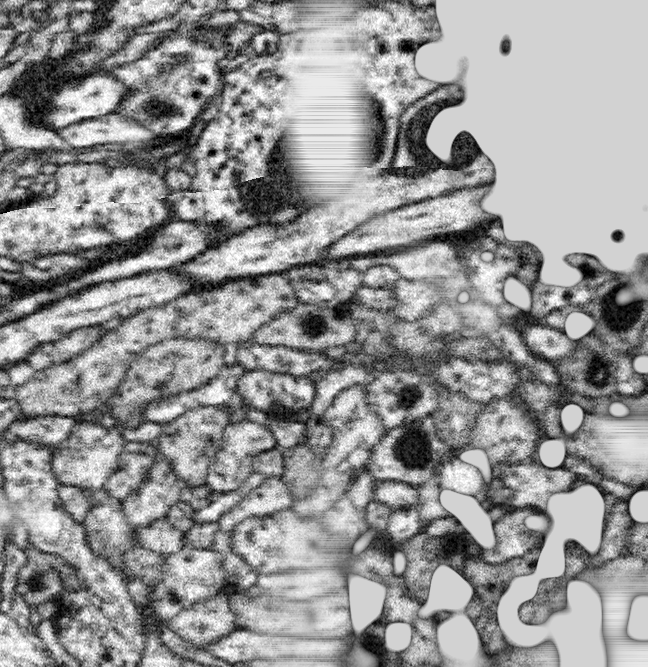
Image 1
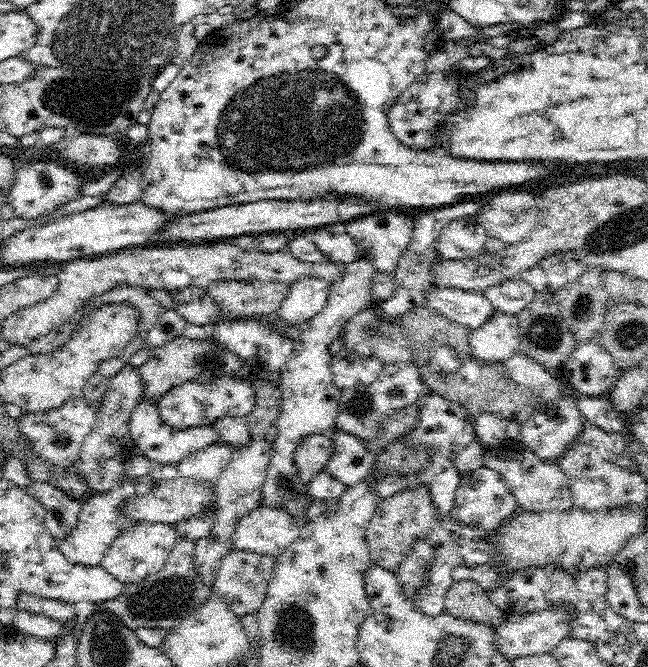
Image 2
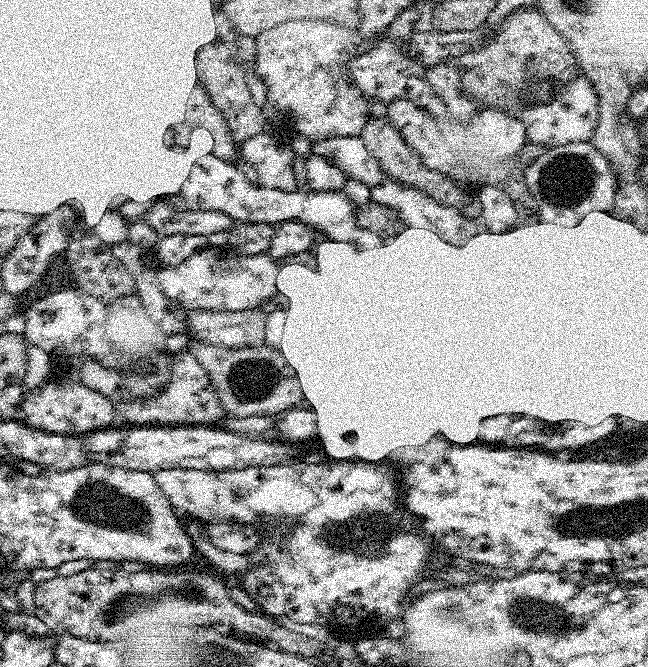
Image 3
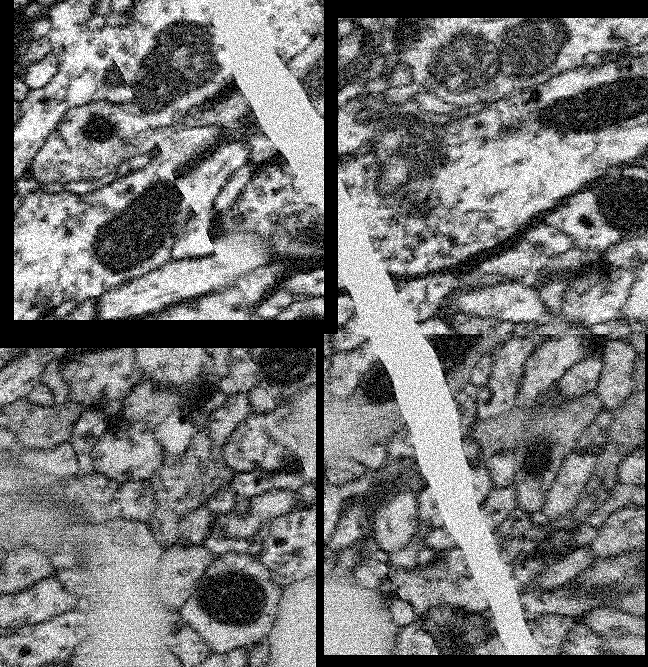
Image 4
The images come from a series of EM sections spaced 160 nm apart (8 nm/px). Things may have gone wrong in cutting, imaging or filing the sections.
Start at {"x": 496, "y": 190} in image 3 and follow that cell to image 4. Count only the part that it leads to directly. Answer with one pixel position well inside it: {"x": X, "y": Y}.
{"x": 614, "y": 384}

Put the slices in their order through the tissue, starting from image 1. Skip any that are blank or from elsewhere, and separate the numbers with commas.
1, 2, 3, 4

